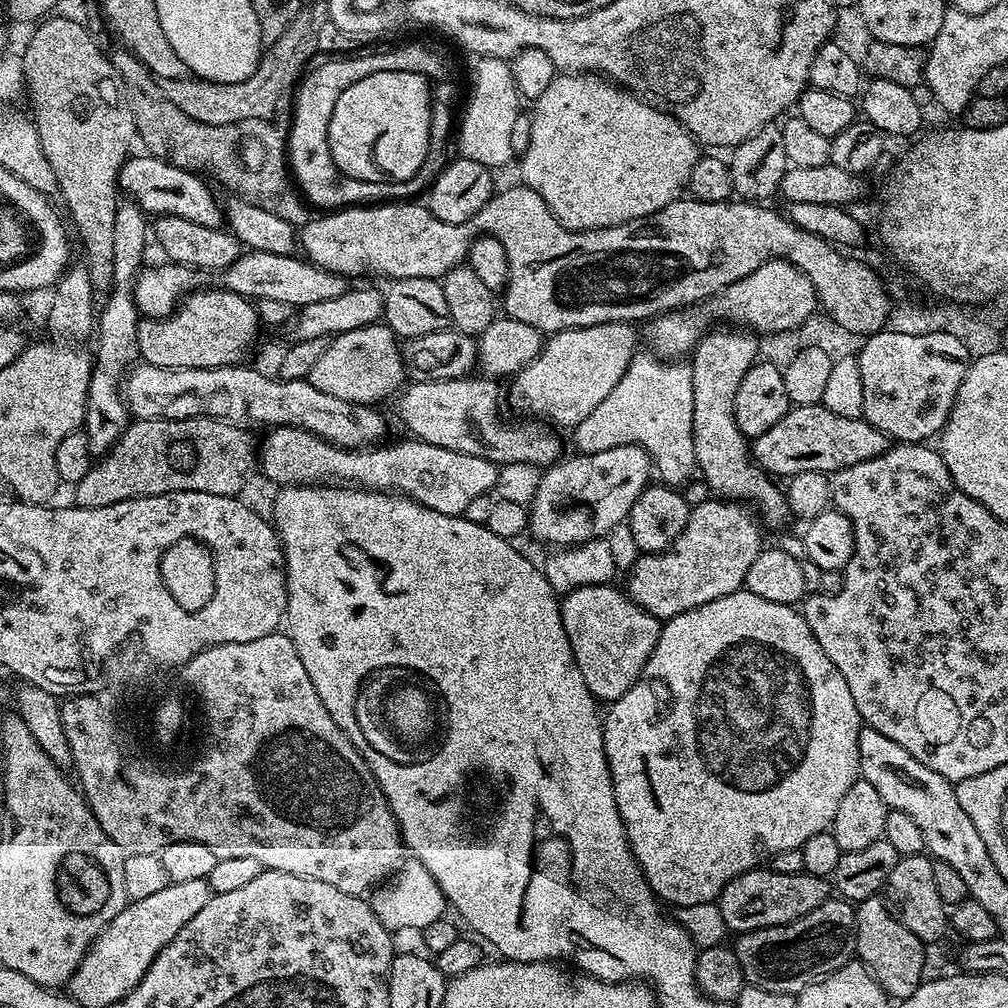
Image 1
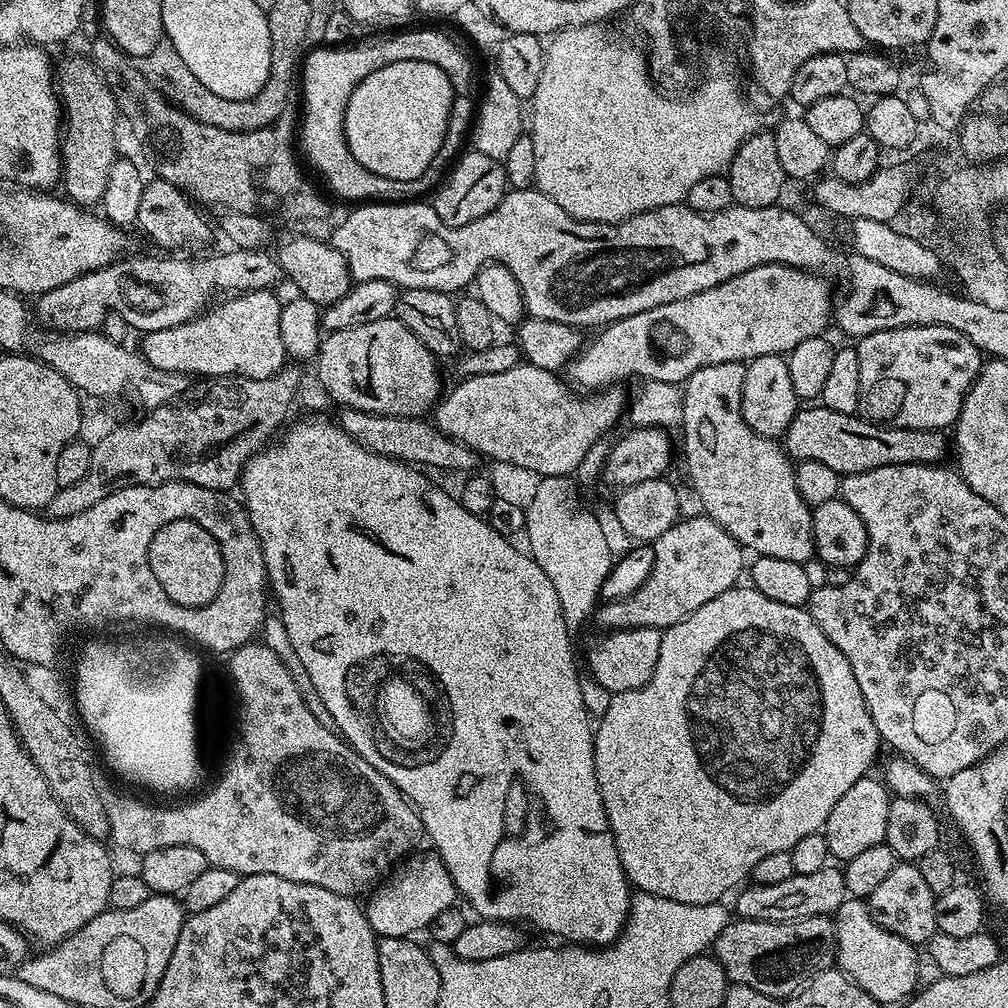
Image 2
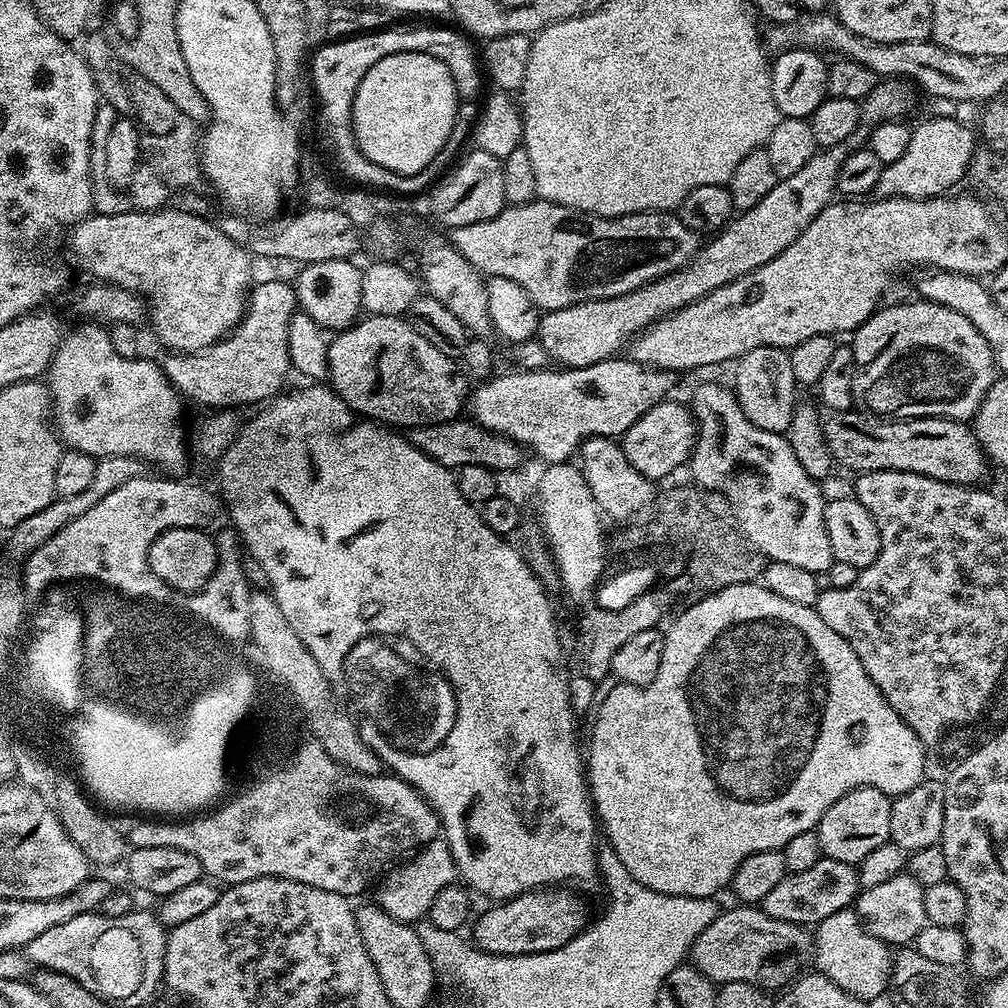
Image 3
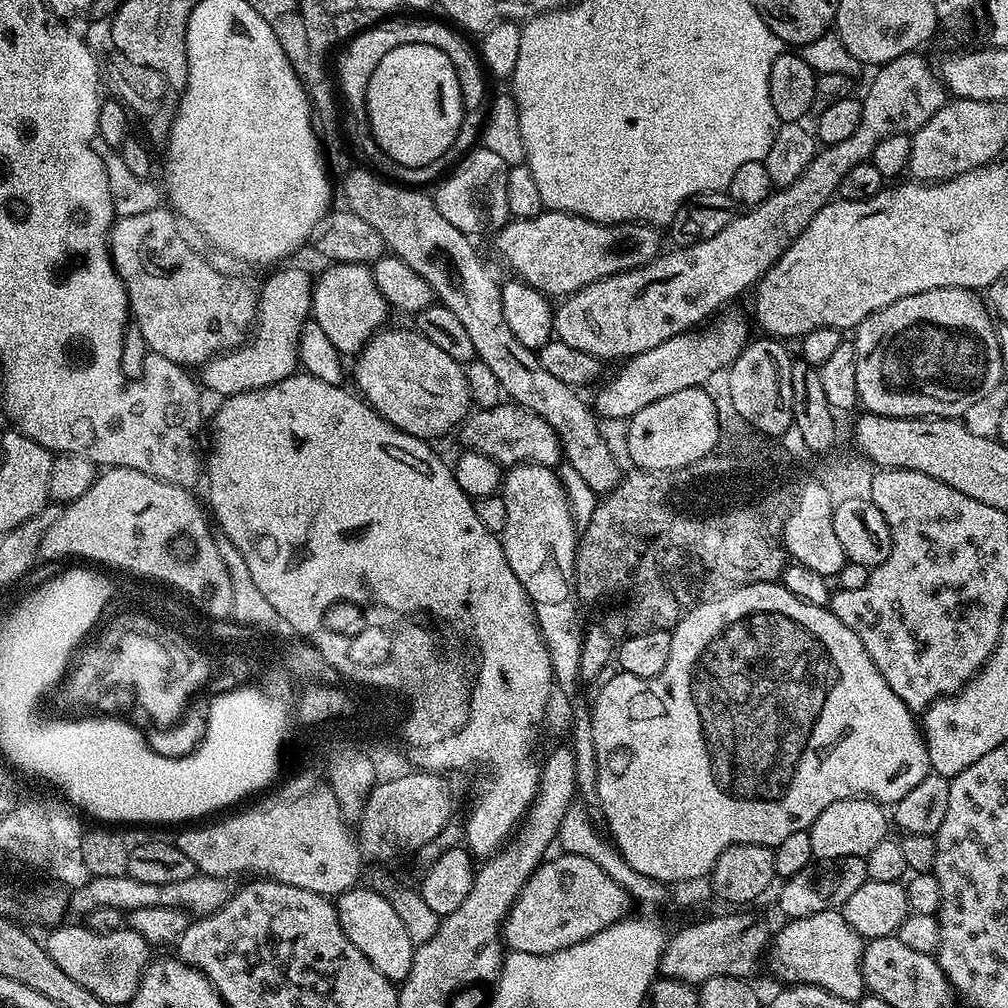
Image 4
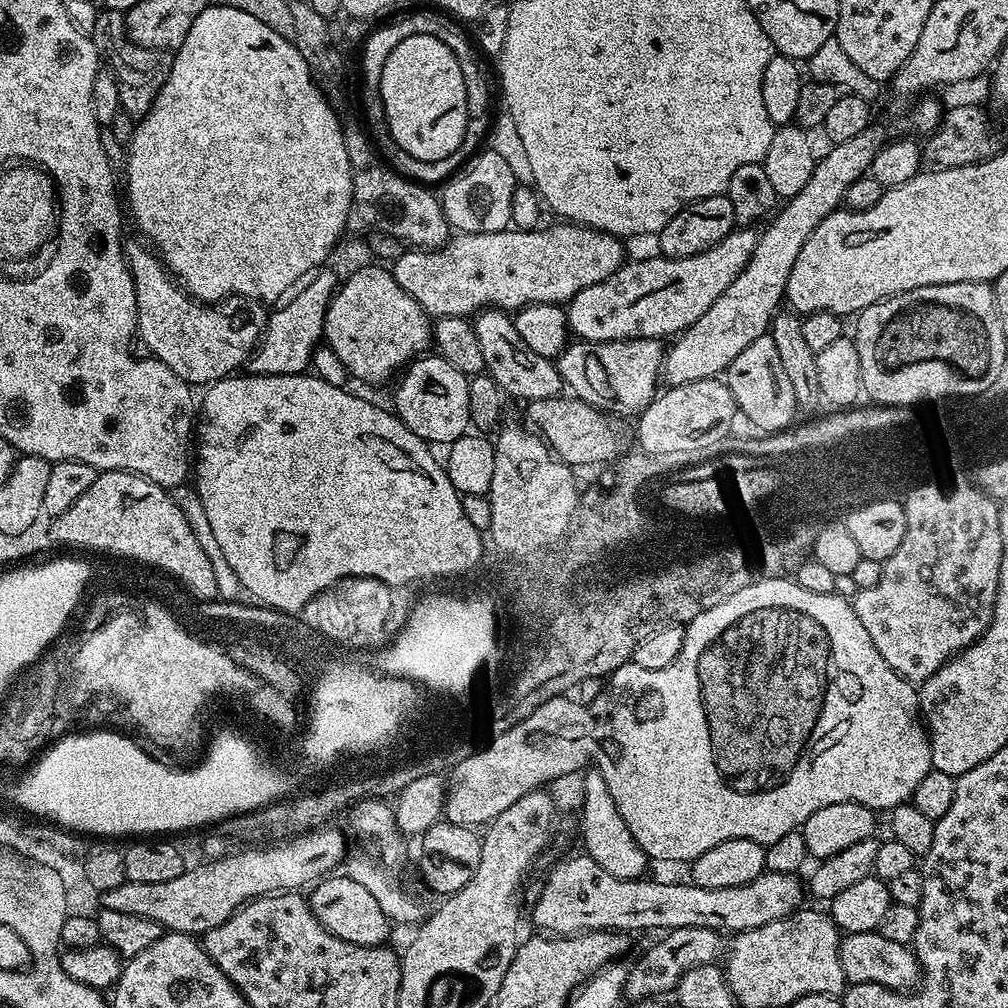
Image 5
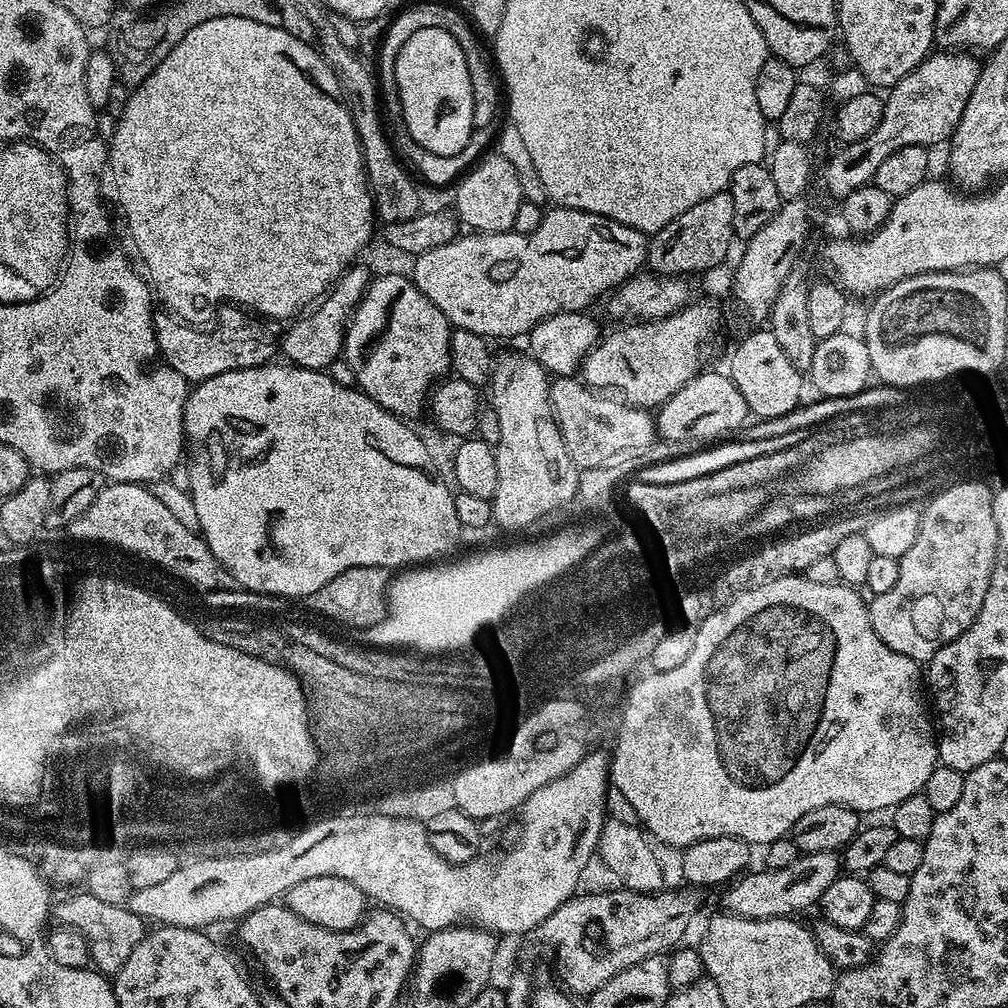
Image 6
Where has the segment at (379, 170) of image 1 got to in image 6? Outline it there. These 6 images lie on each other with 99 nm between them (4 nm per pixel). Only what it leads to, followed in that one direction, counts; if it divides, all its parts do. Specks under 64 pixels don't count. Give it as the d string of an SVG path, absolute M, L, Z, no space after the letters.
M422 29L415 32L407 39L402 46L402 50L398 50L398 58L394 62L394 75L397 78L397 94L401 100L401 110L410 136L418 142L418 146L425 147L433 154L442 156L453 156L469 142L471 132L474 129L474 90L470 86L470 70L466 66L466 54L462 54L462 46L458 46L458 42L450 34L446 34L446 30Z

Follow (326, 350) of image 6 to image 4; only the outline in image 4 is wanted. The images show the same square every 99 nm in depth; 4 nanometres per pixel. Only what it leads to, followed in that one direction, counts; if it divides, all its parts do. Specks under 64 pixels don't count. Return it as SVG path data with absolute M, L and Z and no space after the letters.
M291 266L284 267L276 270L281 272L274 273L264 285L259 285L256 322L250 338L240 347L213 356L207 364L203 365L205 384L203 387L217 392L217 397L227 398L255 388L274 386L297 371L300 362L298 338L302 334L302 326L312 314L314 280L304 270Z

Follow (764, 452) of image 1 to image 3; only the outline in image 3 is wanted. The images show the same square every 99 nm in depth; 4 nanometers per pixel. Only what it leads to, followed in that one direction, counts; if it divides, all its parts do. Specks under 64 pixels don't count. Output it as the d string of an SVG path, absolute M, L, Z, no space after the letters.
M849 410L829 415L823 421L824 437L833 461L844 468L849 468L852 474L862 472L913 472L926 478L938 478L951 484L979 485L988 476L990 461L980 447L975 431L967 423L958 420L948 420L944 416L919 416L916 420L893 420L873 416L863 410Z

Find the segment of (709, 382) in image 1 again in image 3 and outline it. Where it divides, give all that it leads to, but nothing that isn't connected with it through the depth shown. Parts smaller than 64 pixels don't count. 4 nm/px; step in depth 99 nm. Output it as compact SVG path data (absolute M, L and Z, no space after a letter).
M700 384L696 388L696 393L693 394L692 400L690 399L690 407L692 415L696 417L696 444L692 448L690 469L692 468L693 478L701 484L699 487L705 493L721 492L724 495L724 500L728 503L728 508L732 511L732 516L736 519L737 526L740 527L739 535L759 552L765 561L790 562L794 566L799 566L801 570L826 574L833 564L833 559L832 551L830 550L830 534L826 534L826 518L824 517L825 489L821 487L817 480L810 478L810 474L806 474L806 470L802 470L802 466L794 455L794 450L790 446L787 435L771 432L770 430L762 430L758 426L754 426L754 422L750 422L750 418L746 418L746 414L742 414L742 410L738 406L738 398L731 387L723 388L720 384Z

